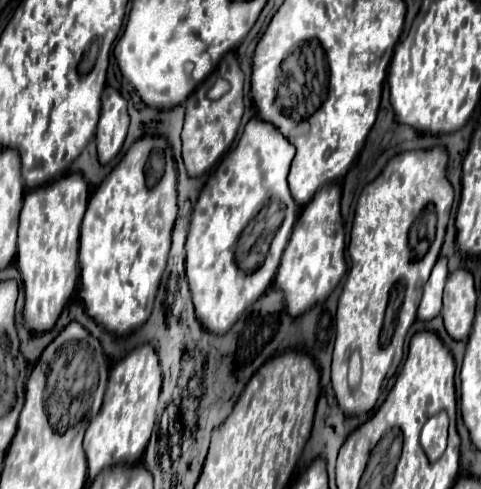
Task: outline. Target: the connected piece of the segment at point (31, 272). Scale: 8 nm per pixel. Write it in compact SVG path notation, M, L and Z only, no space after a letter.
M72 173L56 183L48 183L48 187L40 187L40 191L30 191L24 197L17 239L16 267L22 275L26 291L24 321L32 333L42 335L50 331L76 289L80 223L90 197L88 189L90 187L86 181L82 185L82 175Z

